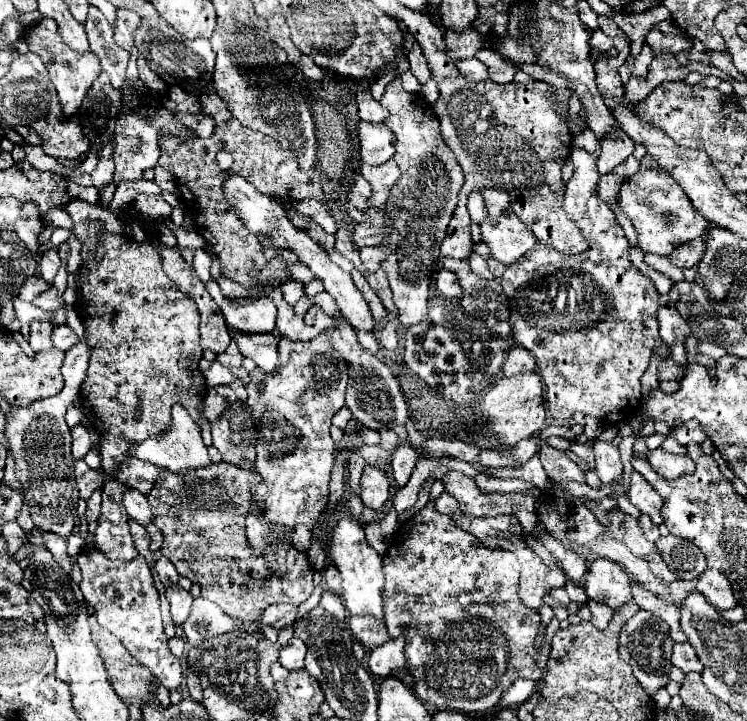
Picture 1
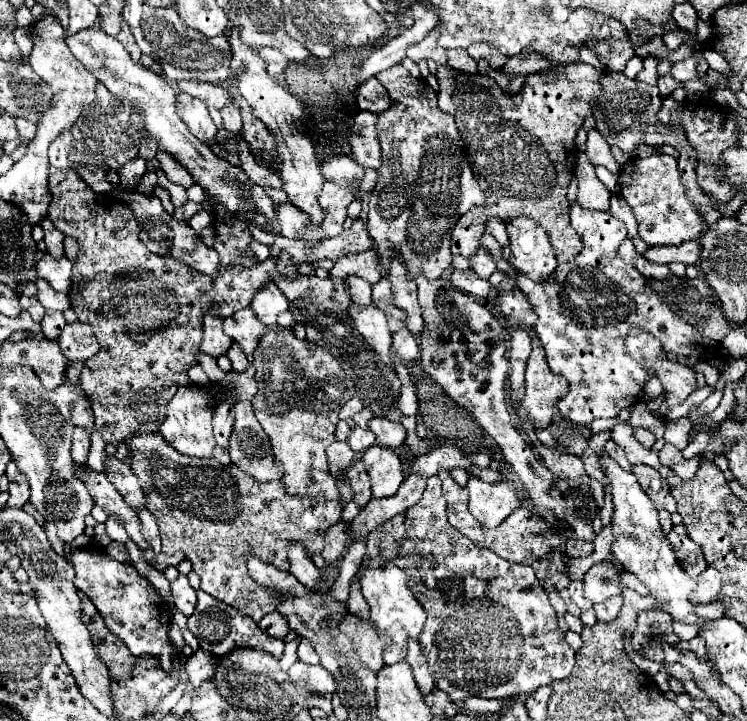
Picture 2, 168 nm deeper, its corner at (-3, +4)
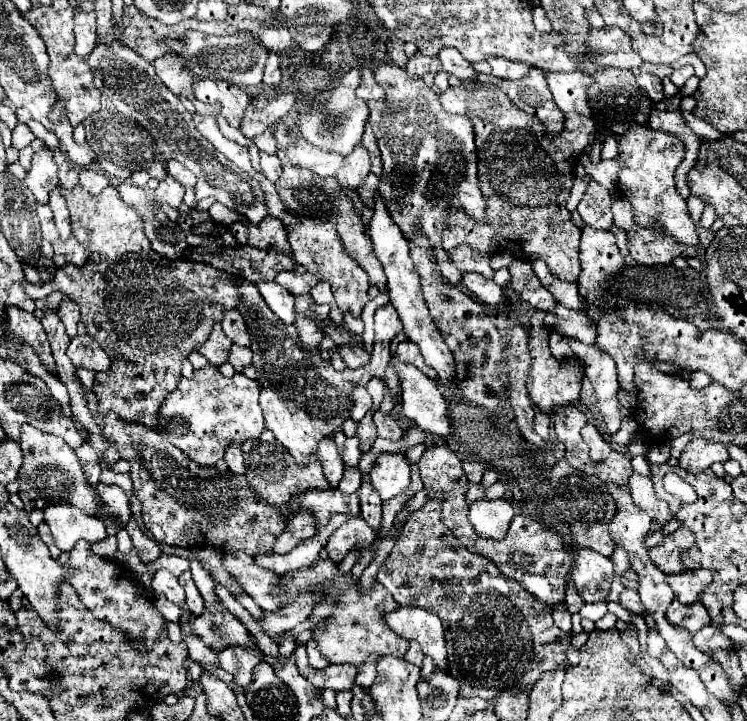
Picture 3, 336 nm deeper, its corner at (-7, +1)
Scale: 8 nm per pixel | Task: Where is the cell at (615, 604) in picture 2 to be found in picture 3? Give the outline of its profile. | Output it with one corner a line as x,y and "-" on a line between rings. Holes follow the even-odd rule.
625,589
622,594
620,594
620,602
618,602
622,608
626,608
628,612
634,612
634,614
642,614
646,616
646,610
640,602
640,596
638,592
634,592
632,589

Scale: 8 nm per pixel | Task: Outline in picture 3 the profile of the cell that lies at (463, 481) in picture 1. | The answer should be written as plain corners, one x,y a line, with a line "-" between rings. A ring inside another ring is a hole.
506,498
498,500
476,500
470,504
468,520
472,522
474,530
484,538
504,538
508,526
514,518
514,506

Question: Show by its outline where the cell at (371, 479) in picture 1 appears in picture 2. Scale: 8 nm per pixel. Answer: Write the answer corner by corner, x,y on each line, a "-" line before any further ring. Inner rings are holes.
372,445
364,451
362,463
368,465
368,477
372,481
372,497
382,499
390,497
398,491
400,483
404,481
400,459
392,449
386,449
382,445

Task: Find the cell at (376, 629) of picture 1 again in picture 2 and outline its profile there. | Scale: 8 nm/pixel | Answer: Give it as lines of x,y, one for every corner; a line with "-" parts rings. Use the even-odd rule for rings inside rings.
393,625
386,632
379,632
377,628
376,632
379,635
388,635
393,639
392,644
383,653
386,664
392,665
404,661
407,655
407,642
409,639
409,635
404,628
401,625

